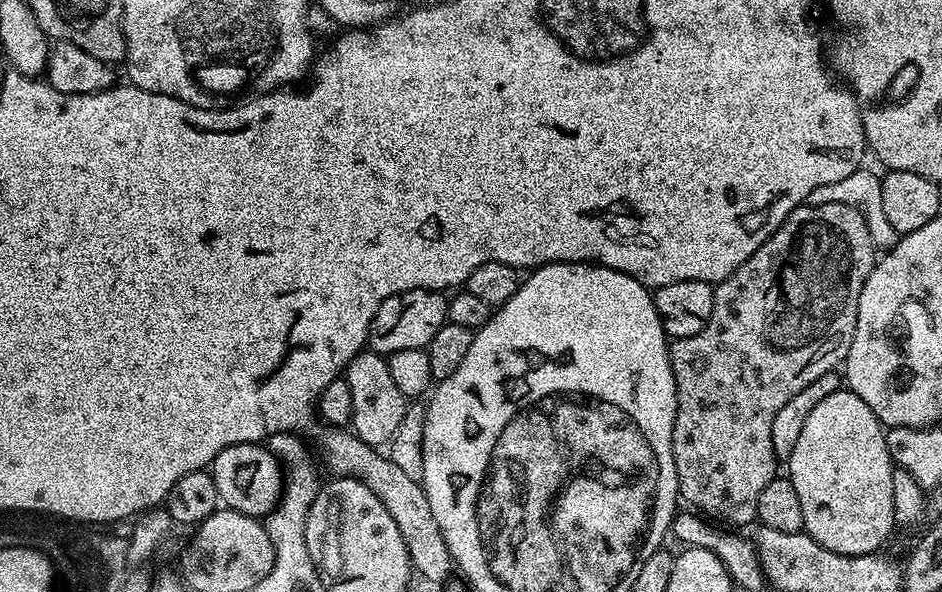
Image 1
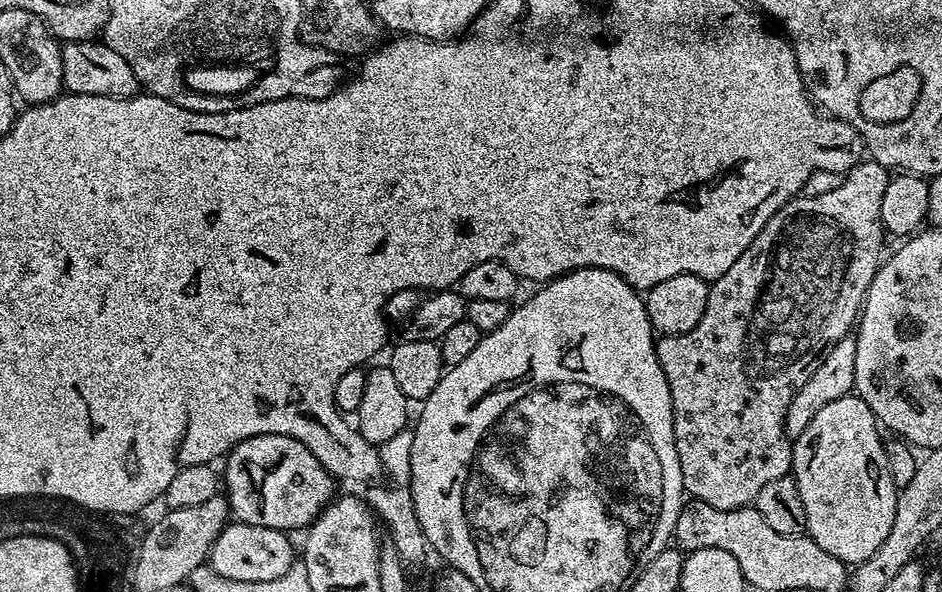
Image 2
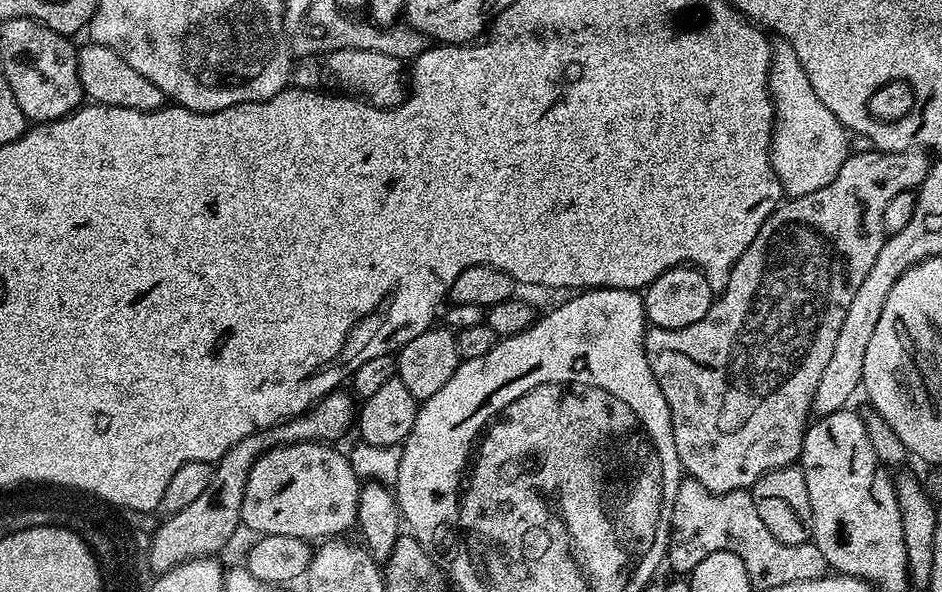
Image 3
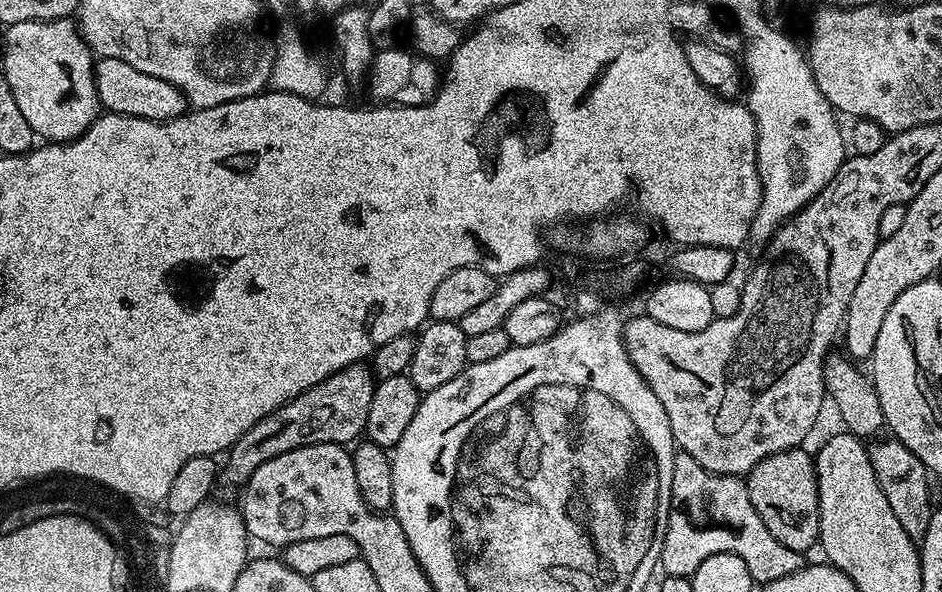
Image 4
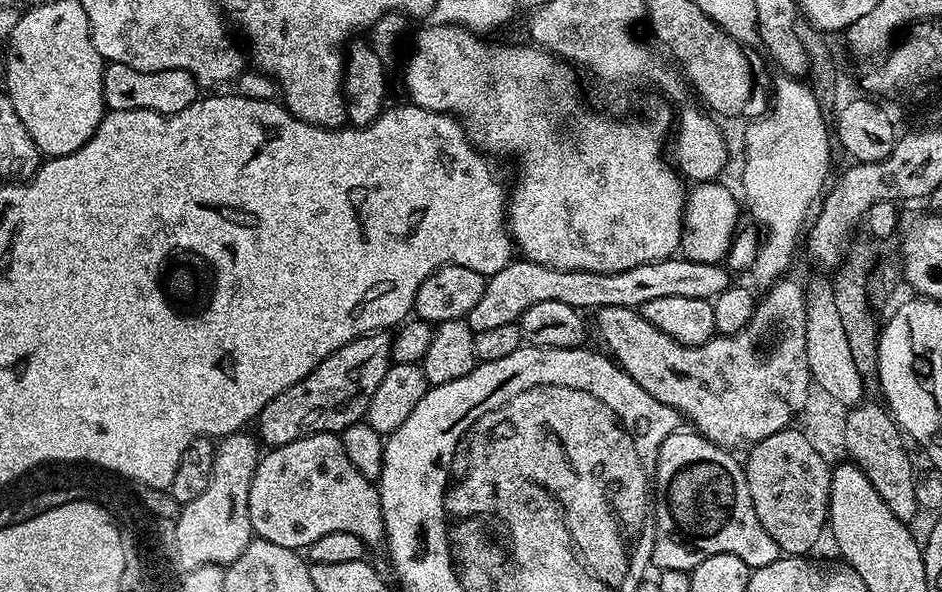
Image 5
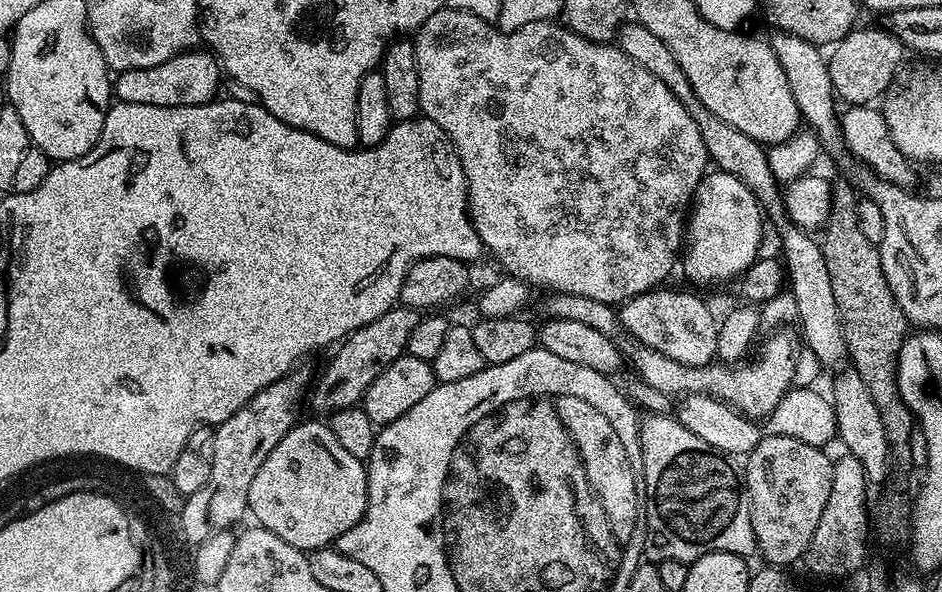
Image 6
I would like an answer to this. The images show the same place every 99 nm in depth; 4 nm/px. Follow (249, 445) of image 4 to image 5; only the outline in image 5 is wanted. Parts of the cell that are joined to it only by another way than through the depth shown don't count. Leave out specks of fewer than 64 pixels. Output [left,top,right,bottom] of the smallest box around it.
[258,331,392,448]

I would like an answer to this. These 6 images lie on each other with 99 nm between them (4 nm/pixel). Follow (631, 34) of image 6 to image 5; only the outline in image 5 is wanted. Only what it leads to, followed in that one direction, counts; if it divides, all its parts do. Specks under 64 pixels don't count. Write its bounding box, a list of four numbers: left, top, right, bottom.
[803,276,866,410]

